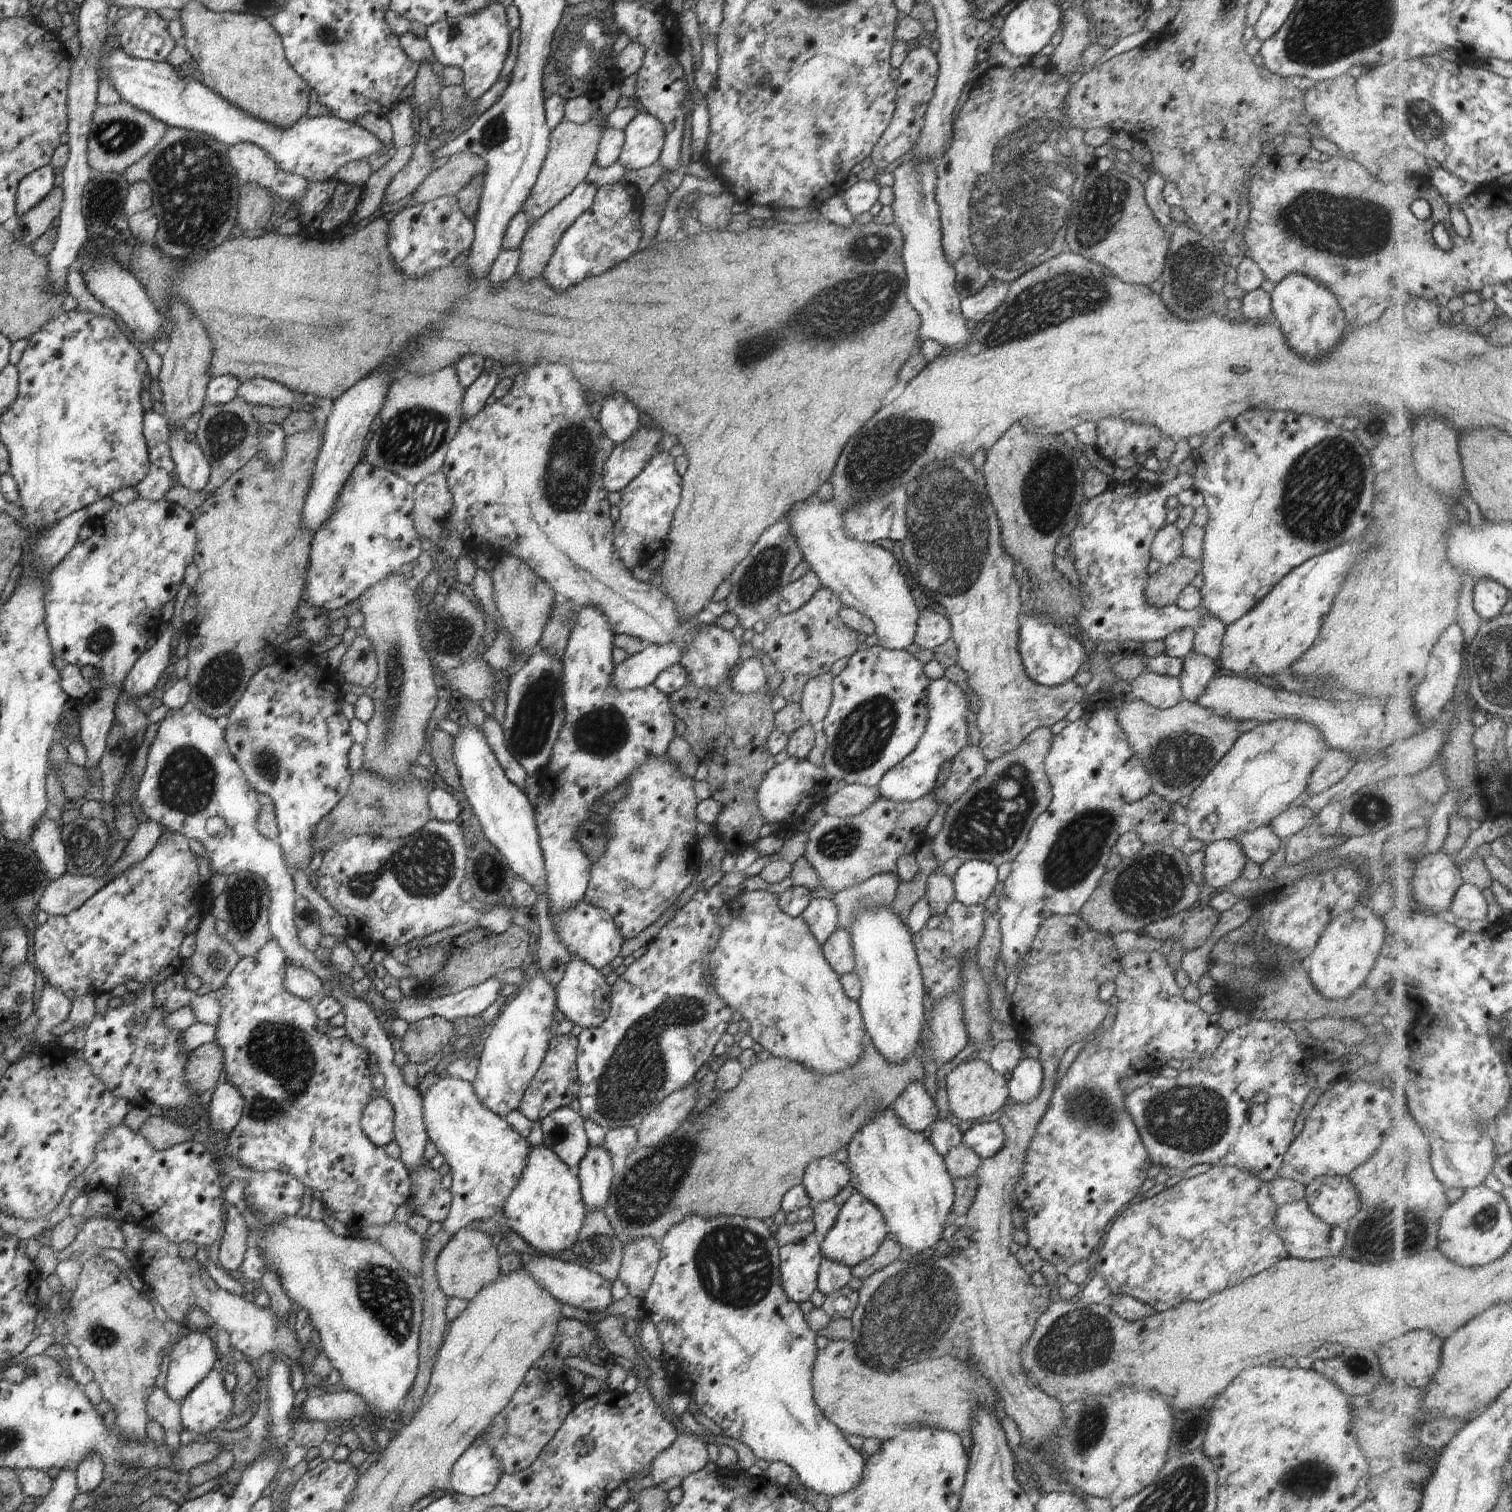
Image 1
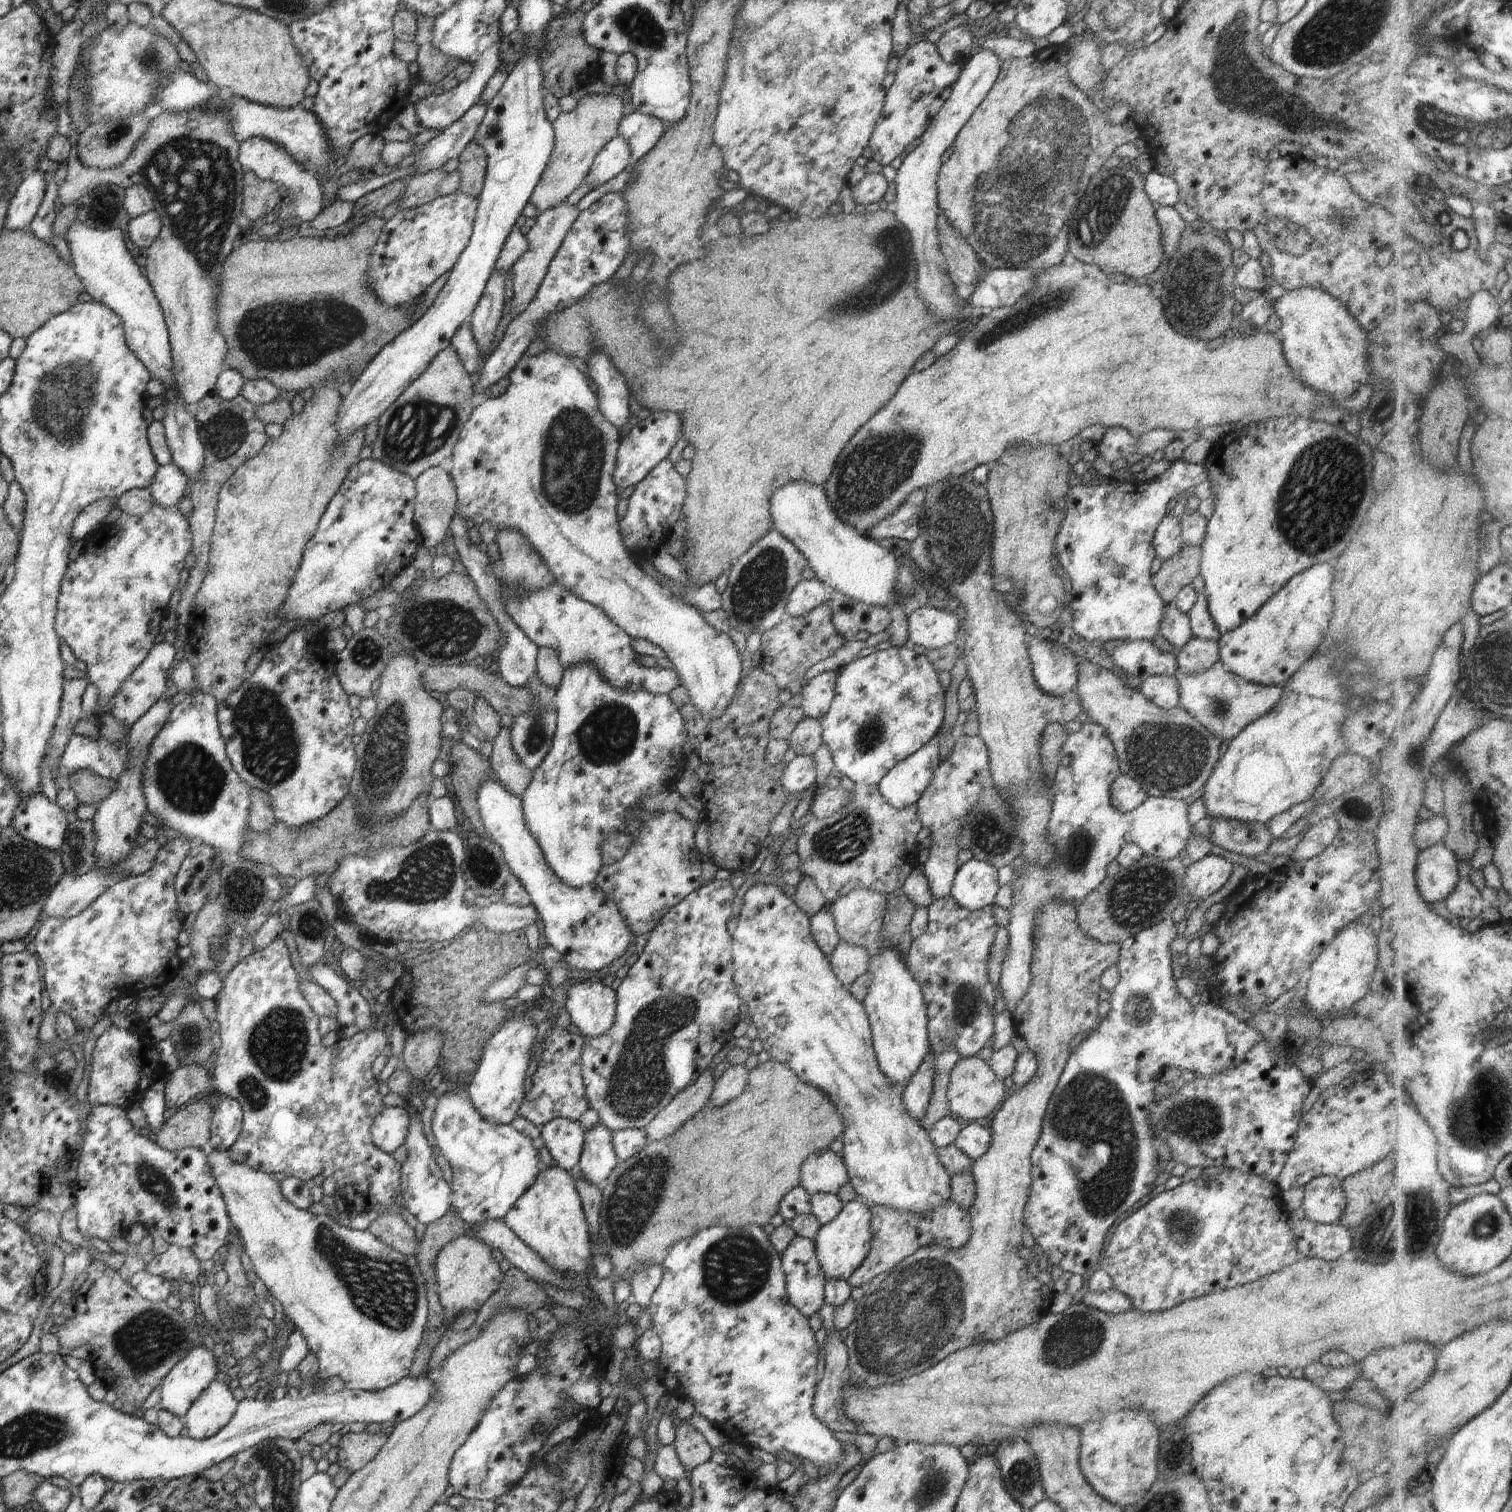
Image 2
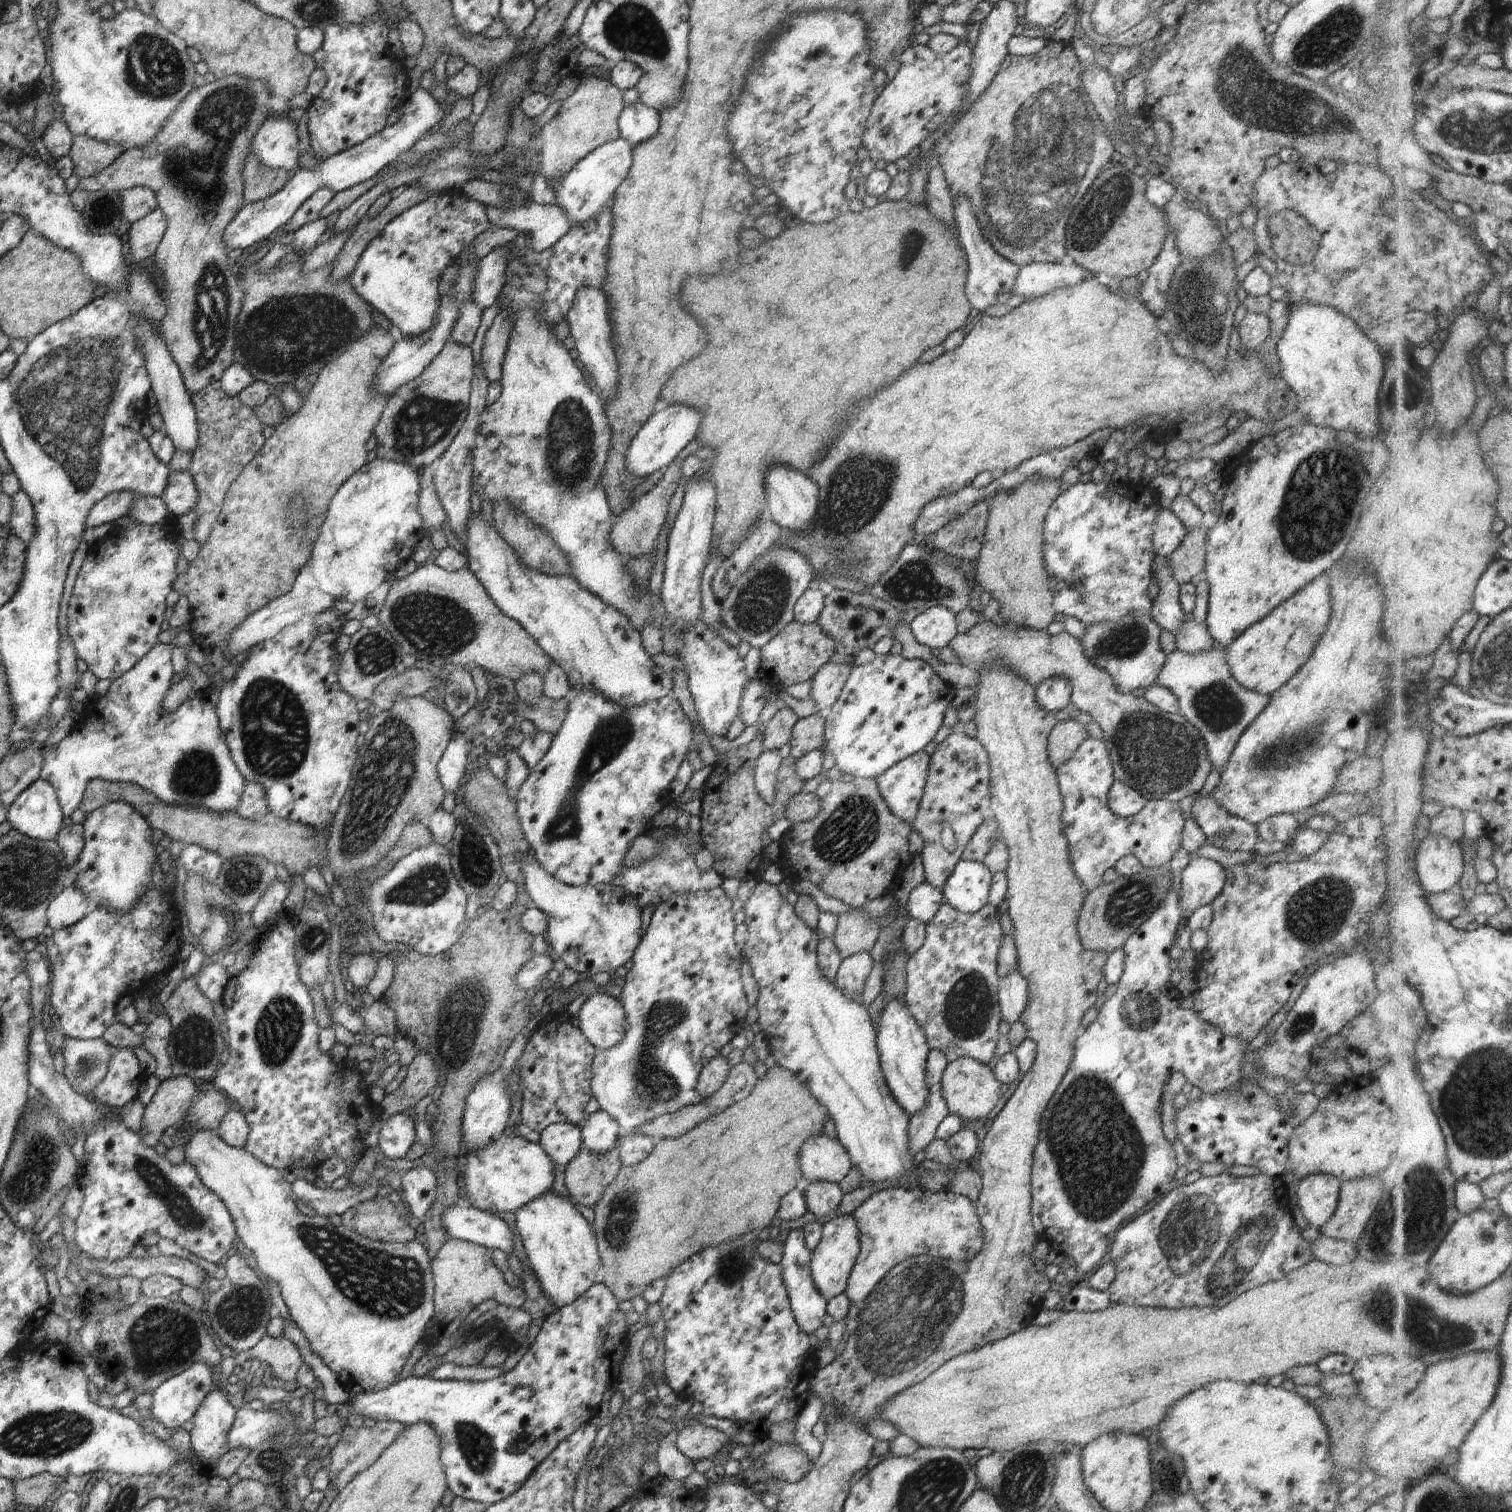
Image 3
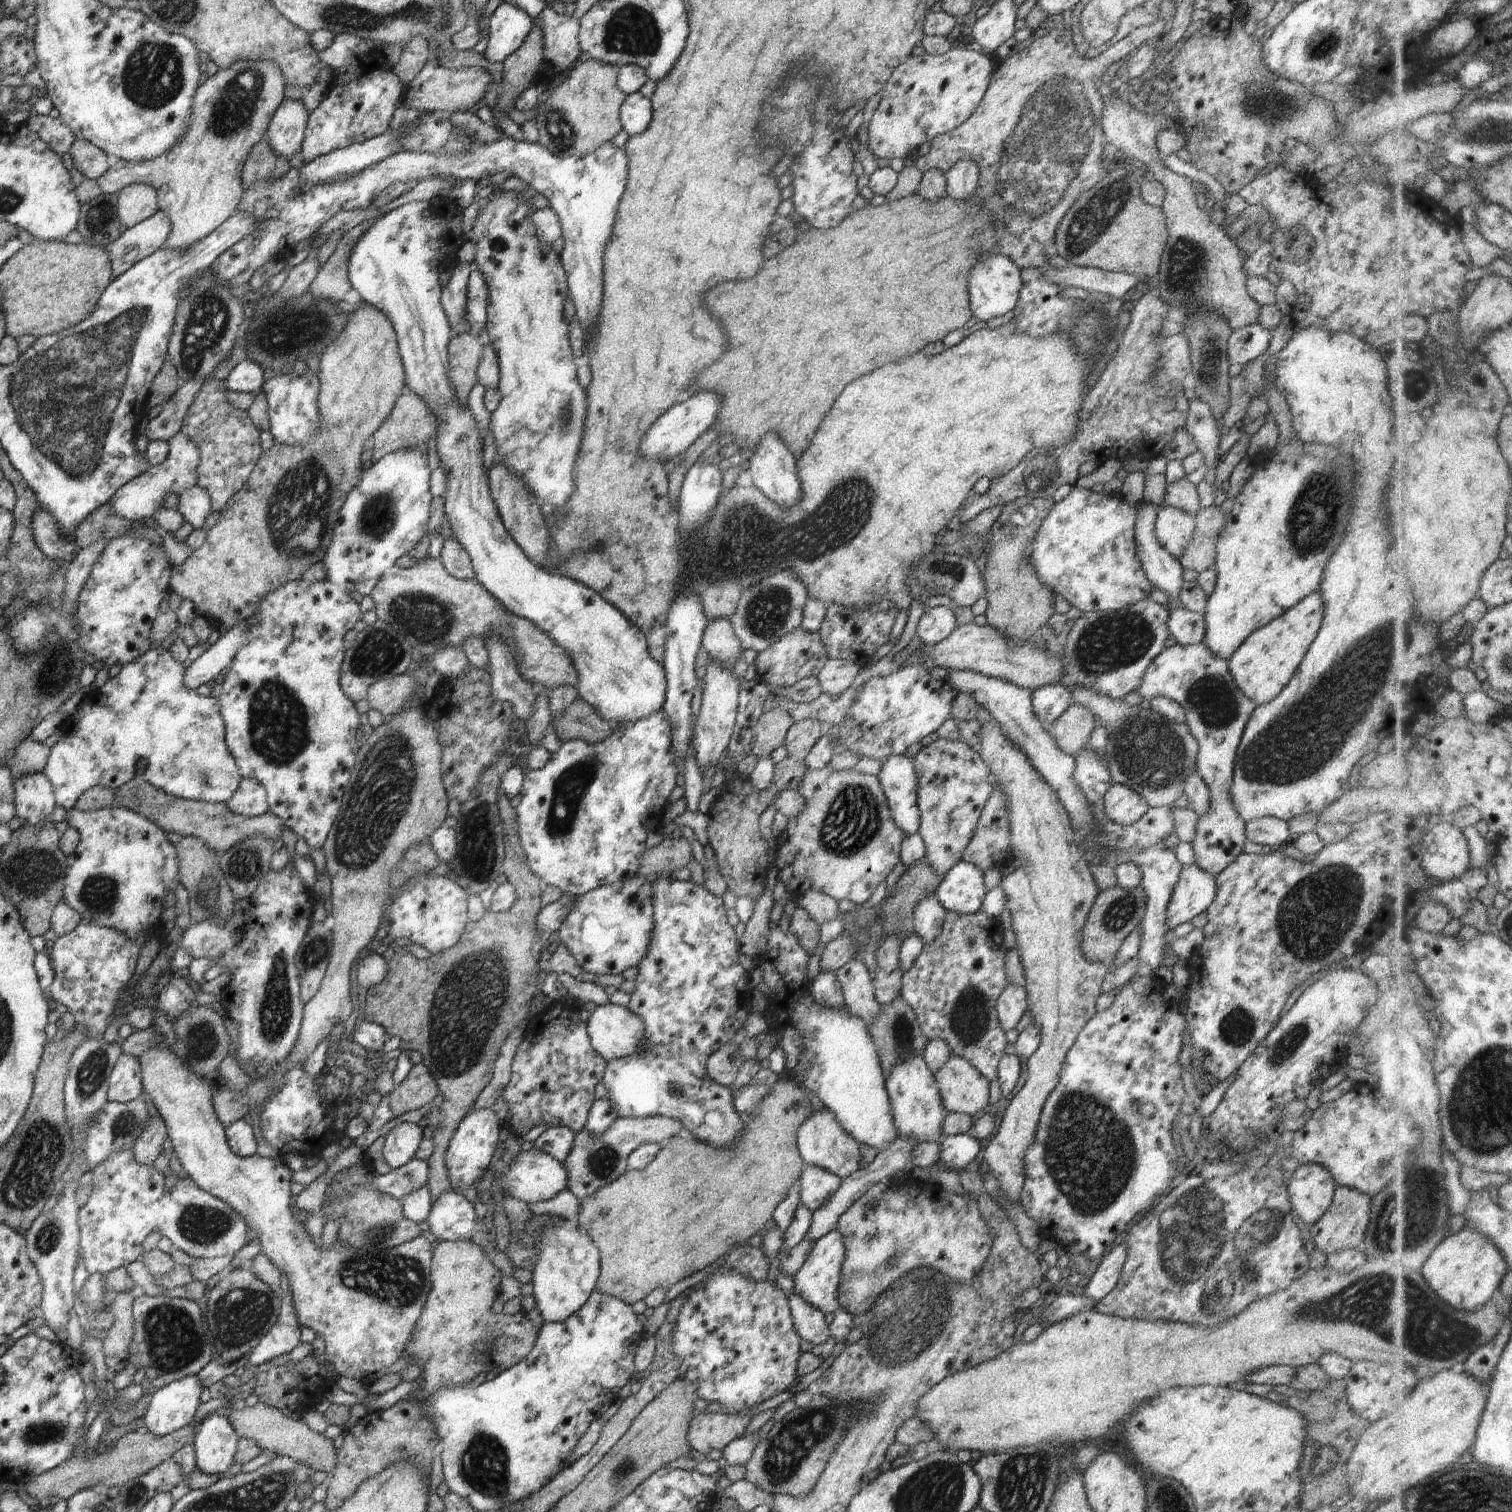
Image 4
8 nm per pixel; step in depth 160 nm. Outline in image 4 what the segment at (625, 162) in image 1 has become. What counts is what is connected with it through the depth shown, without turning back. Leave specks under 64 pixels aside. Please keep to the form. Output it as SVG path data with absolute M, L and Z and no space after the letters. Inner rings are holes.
M640 91L626 95L619 108L619 119L629 136L644 132L652 118L651 99L644 97Z

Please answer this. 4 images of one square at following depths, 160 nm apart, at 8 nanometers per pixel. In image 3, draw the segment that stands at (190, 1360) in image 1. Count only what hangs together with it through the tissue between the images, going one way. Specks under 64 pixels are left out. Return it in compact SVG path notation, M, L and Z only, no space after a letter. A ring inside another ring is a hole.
M196 1362L190 1368L186 1368L184 1372L164 1380L159 1388L152 1393L153 1403L150 1408L152 1416L156 1418L160 1426L167 1429L181 1428L181 1426L192 1419L194 1412L198 1410L202 1400L212 1391L212 1382L214 1382L214 1374L212 1374L212 1367L204 1362Z

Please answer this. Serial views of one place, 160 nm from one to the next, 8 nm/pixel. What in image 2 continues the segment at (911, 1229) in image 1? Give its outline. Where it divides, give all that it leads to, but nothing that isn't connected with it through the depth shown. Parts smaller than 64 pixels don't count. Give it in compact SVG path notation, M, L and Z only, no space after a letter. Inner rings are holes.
M757 882L751 884L747 892L743 896L742 910L737 916L739 918L736 930L732 934L732 962L733 962L733 983L736 985L737 995L742 1002L746 1003L749 1008L750 1015L757 1028L757 1038L762 1040L764 1050L770 1054L772 1061L787 1064L796 1076L800 1076L800 1080L804 1080L806 1084L812 1084L820 1090L824 1090L826 1096L830 1096L832 1104L836 1107L838 1114L843 1118L843 1148L842 1158L846 1165L849 1183L852 1184L854 1190L866 1198L868 1204L886 1206L899 1211L912 1213L927 1213L941 1204L944 1204L951 1198L951 1175L946 1172L943 1164L940 1164L936 1147L930 1140L928 1133L919 1126L919 1122L908 1114L904 1108L900 1095L896 1095L892 1091L891 1084L885 1074L880 1070L878 1061L876 1060L875 1050L873 1049L873 1040L871 1037L871 1026L868 1020L863 1004L838 980L838 977L832 972L830 961L824 956L819 949L814 937L811 933L811 920L802 912L794 901L782 892L780 886Z

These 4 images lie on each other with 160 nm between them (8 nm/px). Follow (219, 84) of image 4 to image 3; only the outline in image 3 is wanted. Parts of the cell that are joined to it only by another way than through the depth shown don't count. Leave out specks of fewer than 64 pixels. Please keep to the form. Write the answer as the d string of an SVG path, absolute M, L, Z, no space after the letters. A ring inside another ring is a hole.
M226 76L226 78L217 78L217 80L210 82L210 84L201 83L199 81L194 90L191 91L188 96L180 102L180 104L178 104L178 108L174 108L172 116L168 116L168 120L164 122L164 126L160 128L160 132L156 132L148 144L140 144L140 146L136 146L136 148L130 148L130 150L124 151L120 157L114 160L113 164L104 168L104 170L100 170L100 172L94 174L94 176L80 178L80 182L78 182L77 187L88 193L103 189L109 191L120 191L122 193L138 186L146 187L154 192L157 199L158 209L167 217L167 228L164 237L160 240L158 249L154 254L154 264L156 268L158 268L158 272L162 274L166 281L166 291L169 292L166 294L166 298L168 298L166 314L161 318L159 324L160 335L164 342L166 342L168 352L170 352L174 363L178 366L183 379L183 384L190 395L198 394L198 392L204 390L208 384L220 381L222 379L222 374L224 374L224 372L235 363L233 349L235 338L237 336L238 314L240 314L240 308L242 308L244 294L242 289L239 287L237 275L232 274L232 270L230 270L230 266L228 265L227 255L230 248L226 248L223 236L224 230L228 228L228 224L236 218L236 214L238 214L246 204L246 200L244 199L243 180L244 162L249 156L248 150L250 150L250 146L252 146L252 138L254 138L256 132L258 132L258 128L260 128L260 126L265 122L266 116L268 116L268 110L271 110L268 107L268 104L266 104L268 100L270 100L270 92L268 92L268 84L266 84L264 80L260 82L260 80L250 80L250 78L246 78L246 76L244 76L244 78L242 78L242 76Z

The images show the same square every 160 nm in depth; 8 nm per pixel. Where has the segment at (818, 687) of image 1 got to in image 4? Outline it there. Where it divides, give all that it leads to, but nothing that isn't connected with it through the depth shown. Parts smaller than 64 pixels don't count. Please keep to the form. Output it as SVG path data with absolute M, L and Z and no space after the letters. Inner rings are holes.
M828 659L817 674L822 692L838 697L851 687L862 666L844 659Z

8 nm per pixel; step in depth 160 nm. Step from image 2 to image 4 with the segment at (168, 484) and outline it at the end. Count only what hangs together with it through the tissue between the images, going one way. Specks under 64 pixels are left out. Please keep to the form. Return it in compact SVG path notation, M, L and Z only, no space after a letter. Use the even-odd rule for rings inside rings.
M196 485L179 495L179 507L177 510L182 513L185 522L189 522L197 529L203 528L213 508L209 494Z

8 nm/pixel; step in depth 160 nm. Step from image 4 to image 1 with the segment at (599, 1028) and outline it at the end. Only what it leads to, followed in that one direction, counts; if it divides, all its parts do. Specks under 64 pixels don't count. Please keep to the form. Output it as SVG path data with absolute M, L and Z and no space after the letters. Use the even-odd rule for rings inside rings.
M570 956L570 962L566 964L564 978L556 984L556 1007L564 1014L568 1021L583 1029L600 1026L610 1009L610 986L605 977L594 966L580 960L580 956Z

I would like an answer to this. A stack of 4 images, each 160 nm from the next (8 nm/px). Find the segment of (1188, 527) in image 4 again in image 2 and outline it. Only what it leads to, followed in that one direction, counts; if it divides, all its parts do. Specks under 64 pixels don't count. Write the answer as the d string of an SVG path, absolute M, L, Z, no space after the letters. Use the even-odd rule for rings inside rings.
M1167 514L1160 521L1153 536L1153 545L1162 561L1178 554L1184 545L1178 518Z

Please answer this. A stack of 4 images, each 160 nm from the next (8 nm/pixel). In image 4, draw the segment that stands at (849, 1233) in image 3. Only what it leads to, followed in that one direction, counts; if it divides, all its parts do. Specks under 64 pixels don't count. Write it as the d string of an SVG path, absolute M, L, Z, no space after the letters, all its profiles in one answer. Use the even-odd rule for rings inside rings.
M836 1230L829 1232L814 1242L804 1266L793 1276L795 1292L824 1314L834 1314L841 1307L838 1302L838 1287L844 1253L843 1236Z

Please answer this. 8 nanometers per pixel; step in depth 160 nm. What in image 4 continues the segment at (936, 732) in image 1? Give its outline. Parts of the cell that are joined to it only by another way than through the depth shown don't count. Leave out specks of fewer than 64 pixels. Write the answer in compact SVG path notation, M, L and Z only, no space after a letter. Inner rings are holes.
M905 755L888 757L877 777L886 795L894 824L905 835L916 834L919 831L921 816L913 758Z

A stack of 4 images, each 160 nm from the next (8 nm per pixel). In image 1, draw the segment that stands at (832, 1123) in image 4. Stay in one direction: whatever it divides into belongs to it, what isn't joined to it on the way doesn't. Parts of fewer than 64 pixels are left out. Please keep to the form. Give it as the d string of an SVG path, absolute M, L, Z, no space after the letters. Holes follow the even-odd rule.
M834 1157L820 1158L808 1164L803 1177L803 1188L813 1204L833 1200L850 1183L845 1164Z

